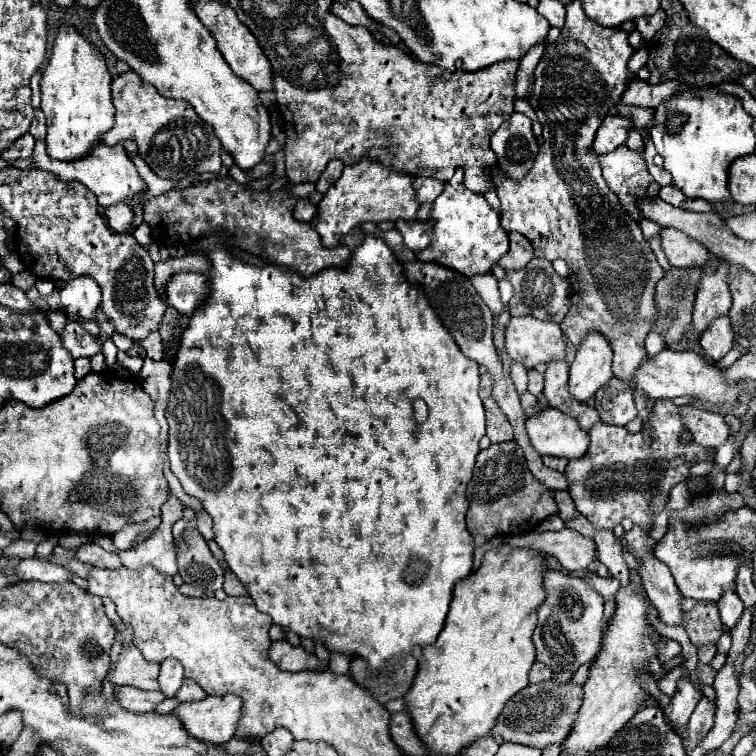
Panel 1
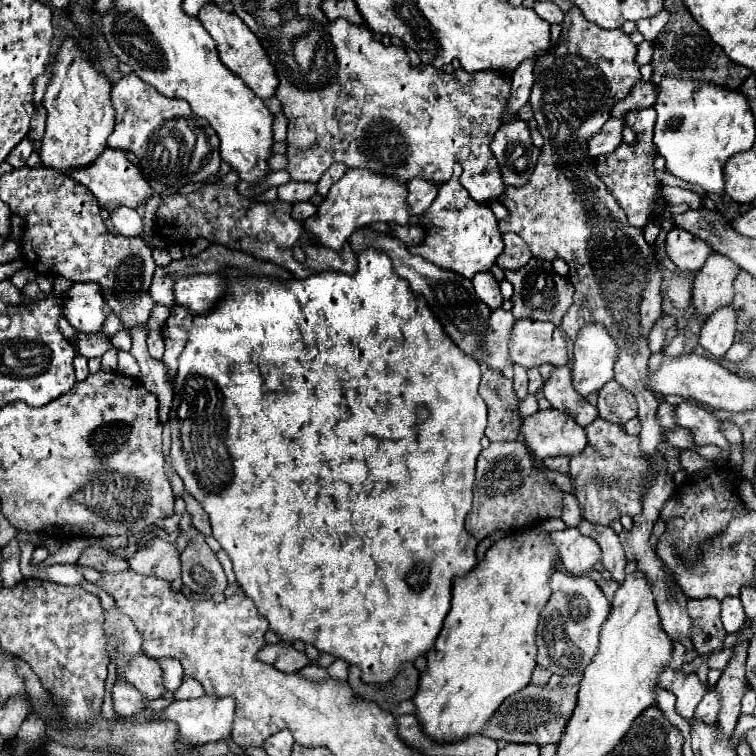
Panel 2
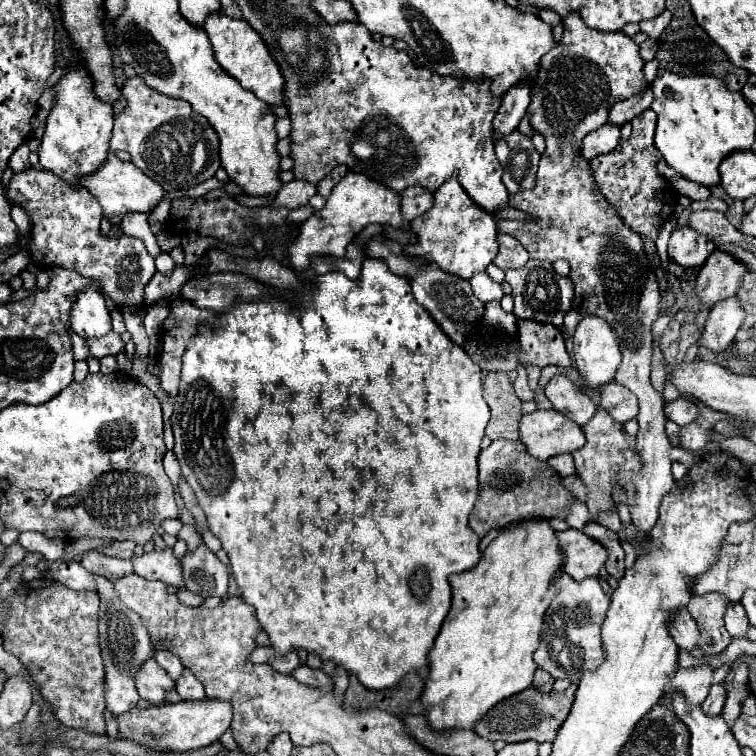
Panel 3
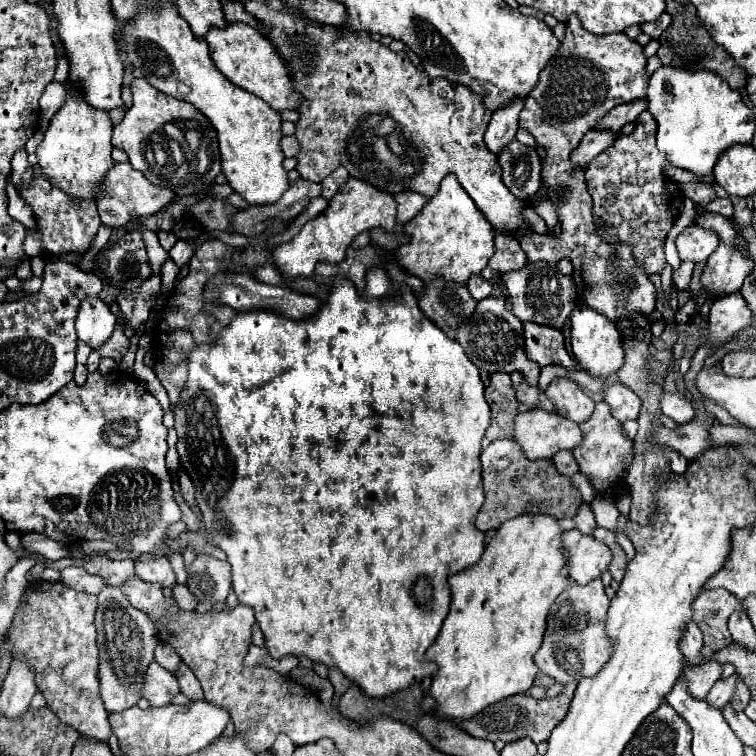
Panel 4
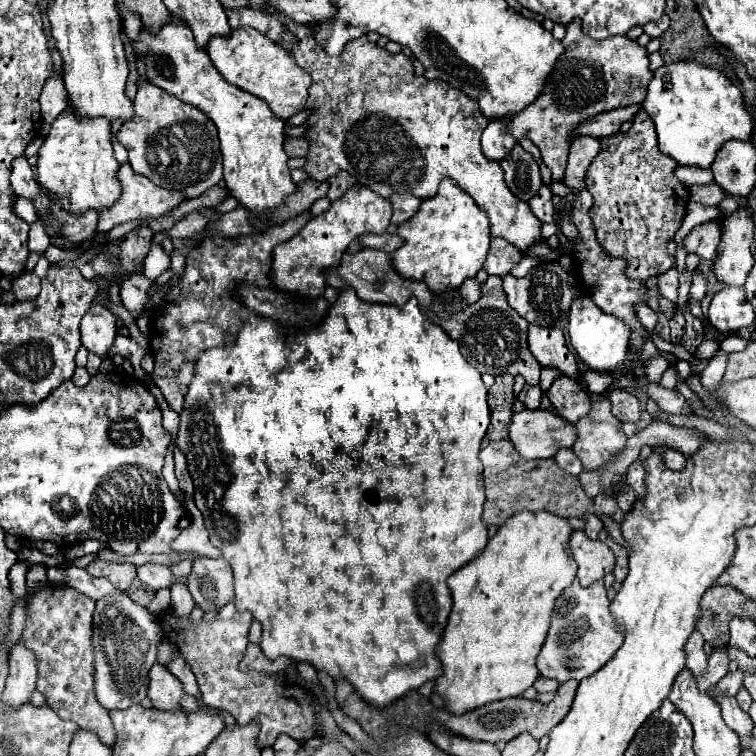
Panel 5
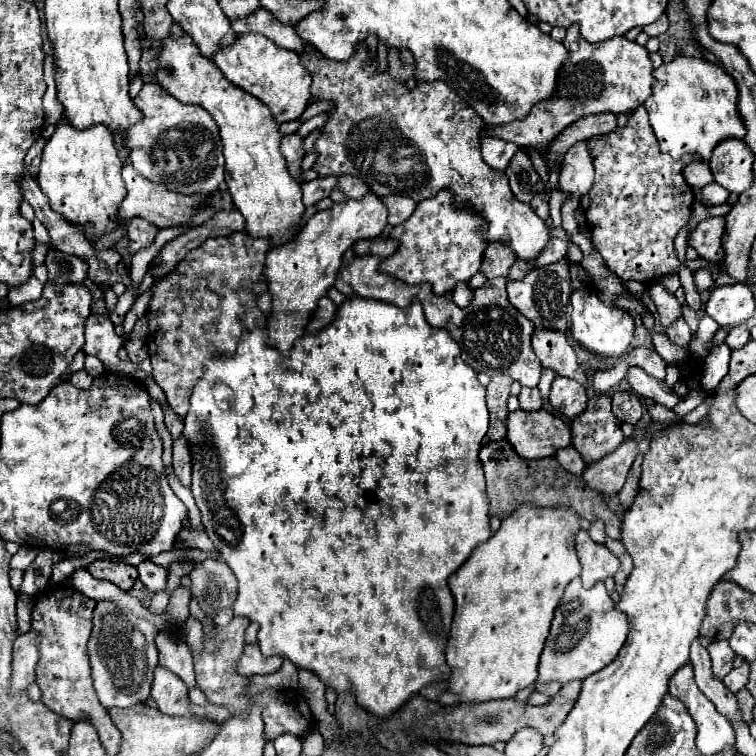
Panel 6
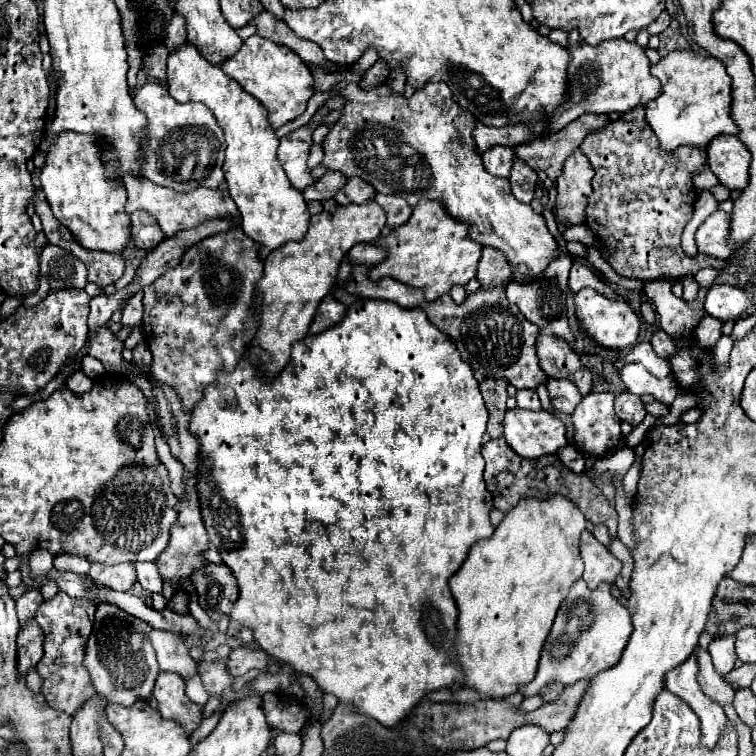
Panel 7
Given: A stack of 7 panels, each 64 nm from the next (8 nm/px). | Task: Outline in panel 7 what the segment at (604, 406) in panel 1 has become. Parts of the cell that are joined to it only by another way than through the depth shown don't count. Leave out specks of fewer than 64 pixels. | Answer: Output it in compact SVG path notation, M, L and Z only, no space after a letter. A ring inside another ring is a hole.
M624 392L624 394L616 396L614 410L616 410L616 416L620 420L624 420L632 426L638 426L646 416L646 410L644 410L644 404L642 404L640 396L630 394L630 392Z

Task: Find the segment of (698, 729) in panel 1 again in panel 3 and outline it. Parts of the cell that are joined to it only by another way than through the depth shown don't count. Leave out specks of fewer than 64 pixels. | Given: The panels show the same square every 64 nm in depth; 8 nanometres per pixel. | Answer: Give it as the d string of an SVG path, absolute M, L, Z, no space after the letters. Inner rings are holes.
M714 684L710 686L710 694L708 698L702 702L702 710L708 716L718 716L722 712L724 706L724 698L726 698L726 690L722 684Z

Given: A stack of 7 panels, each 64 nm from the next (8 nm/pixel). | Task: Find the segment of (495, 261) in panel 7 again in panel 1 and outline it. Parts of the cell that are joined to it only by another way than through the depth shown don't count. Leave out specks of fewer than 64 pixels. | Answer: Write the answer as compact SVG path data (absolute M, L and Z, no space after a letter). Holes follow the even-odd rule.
M510 232L508 234L508 240L510 240L510 250L508 250L508 254L504 254L500 258L498 264L504 270L524 268L534 258L534 248L532 248L530 240L526 236L520 236L518 232Z

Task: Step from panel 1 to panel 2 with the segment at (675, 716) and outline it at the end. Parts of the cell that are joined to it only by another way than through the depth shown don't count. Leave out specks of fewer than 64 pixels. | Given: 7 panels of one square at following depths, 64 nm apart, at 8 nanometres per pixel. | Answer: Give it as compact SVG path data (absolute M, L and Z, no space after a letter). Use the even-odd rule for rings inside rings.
M670 667L660 670L659 686L670 688L670 692L676 694L676 712L684 720L690 720L694 716L698 702L706 694L706 688L696 674L682 674Z

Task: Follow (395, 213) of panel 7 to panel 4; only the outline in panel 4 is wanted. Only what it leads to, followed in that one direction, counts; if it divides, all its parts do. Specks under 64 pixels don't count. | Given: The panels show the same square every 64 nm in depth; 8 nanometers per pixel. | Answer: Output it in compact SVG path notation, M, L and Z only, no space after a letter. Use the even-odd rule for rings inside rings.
M406 190L406 192L400 192L394 196L396 202L398 202L398 222L400 224L406 224L410 222L426 204L430 198L426 198L424 194L420 192L414 192L414 190Z

